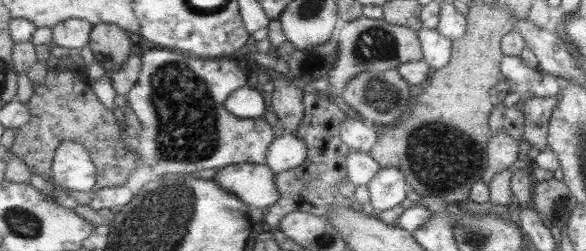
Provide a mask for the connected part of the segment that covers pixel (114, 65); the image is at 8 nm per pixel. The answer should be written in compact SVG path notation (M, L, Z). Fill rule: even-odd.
M116 24L95 25L88 47L107 75L117 75L133 54L134 37ZM133 45L133 47L131 47Z

